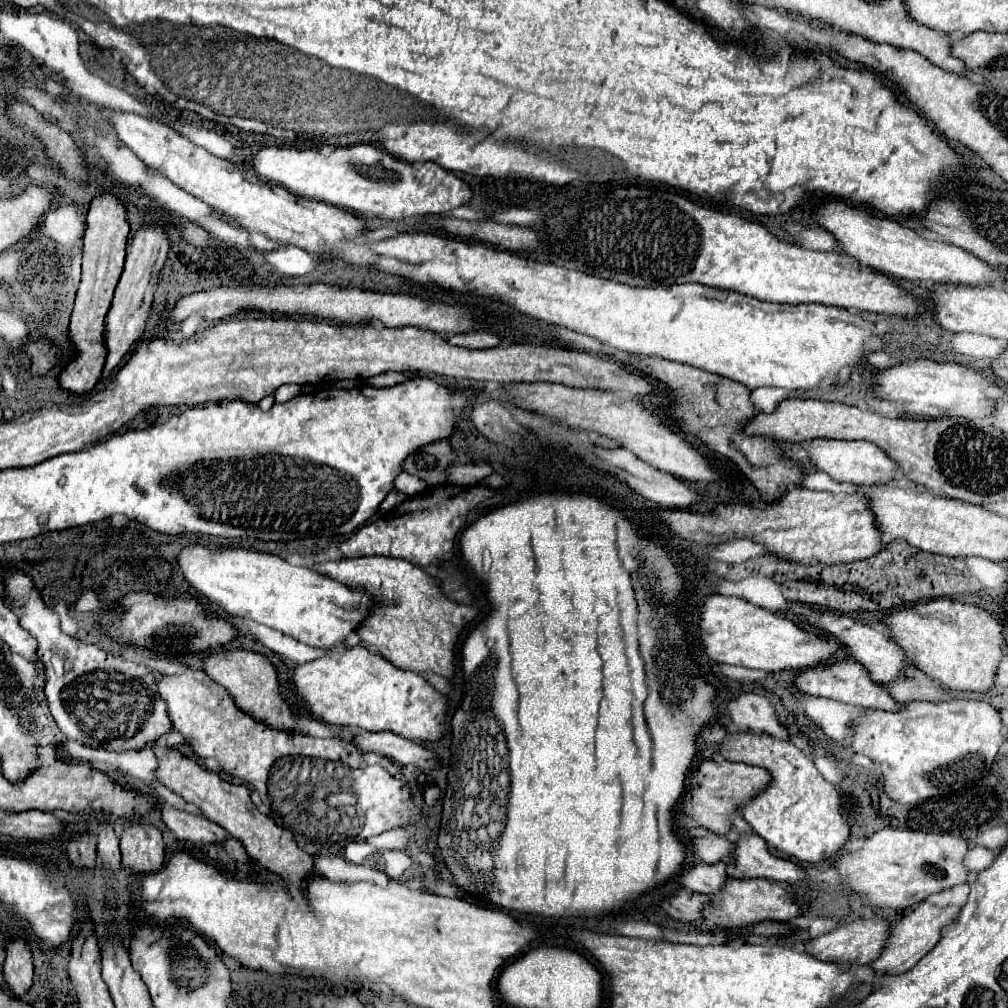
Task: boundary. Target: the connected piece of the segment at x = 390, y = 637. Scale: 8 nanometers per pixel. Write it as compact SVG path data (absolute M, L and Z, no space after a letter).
M352 557L328 561L316 567L318 573L328 575L352 589L366 589L378 601L366 623L360 625L358 635L384 655L394 667L414 673L436 673L452 679L456 673L456 645L466 625L476 619L478 610L448 599L436 581L420 567L406 559L394 557Z

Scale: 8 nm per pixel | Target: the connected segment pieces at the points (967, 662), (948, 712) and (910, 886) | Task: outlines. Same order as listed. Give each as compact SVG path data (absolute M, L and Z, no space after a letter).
M940 597L928 603L918 603L912 609L900 609L890 615L884 615L882 623L892 635L892 641L898 643L898 647L902 647L906 661L916 669L920 669L922 673L926 673L930 679L936 679L942 687L954 691L988 691L994 685L992 679L1002 659L1004 635L1002 635L1002 625L988 611L976 605L966 605Z
M912 701L900 705L894 713L864 709L852 723L848 747L854 753L866 755L874 765L886 765L874 779L892 801L908 805L940 797L960 785L982 779L1004 741L1000 725L998 711L986 701Z
M882 829L868 837L858 851L840 855L834 869L842 875L844 889L860 895L872 907L906 909L948 887L968 881L962 859L968 845L962 837L922 831Z

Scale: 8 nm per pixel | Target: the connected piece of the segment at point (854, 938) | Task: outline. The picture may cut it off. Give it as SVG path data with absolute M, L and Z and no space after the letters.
M858 919L850 925L836 927L834 931L812 939L806 945L806 953L816 957L816 959L846 965L846 967L850 967L850 965L870 965L880 955L882 947L886 945L888 927L890 927L890 923L884 921L884 919Z

